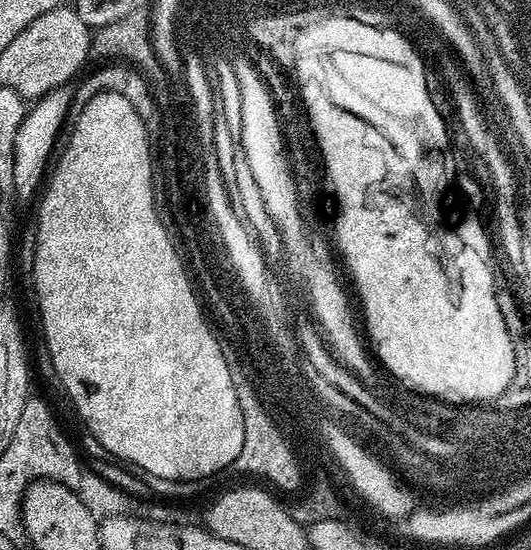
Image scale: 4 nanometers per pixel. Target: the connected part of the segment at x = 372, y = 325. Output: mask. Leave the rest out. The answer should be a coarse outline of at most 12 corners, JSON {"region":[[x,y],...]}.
{"region":[[341,208],[380,367],[469,406],[515,374],[505,313],[401,210]]}

